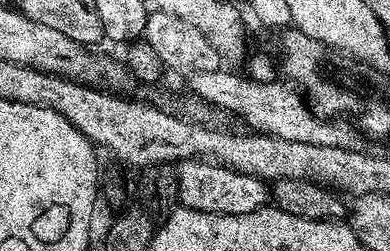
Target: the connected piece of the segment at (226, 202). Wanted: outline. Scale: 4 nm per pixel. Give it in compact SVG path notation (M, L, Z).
M204 158L184 159L177 163L178 200L187 210L199 210L209 214L243 214L256 212L267 205L268 186L256 176L223 166Z

